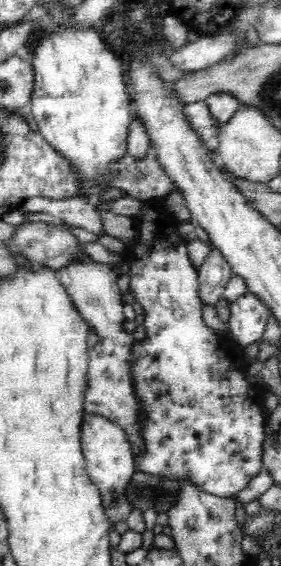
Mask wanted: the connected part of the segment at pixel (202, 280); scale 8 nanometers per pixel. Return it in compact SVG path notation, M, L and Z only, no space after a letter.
M212 247L197 274L202 305L215 308L220 299L223 299L224 289L234 274L230 264L216 248Z

